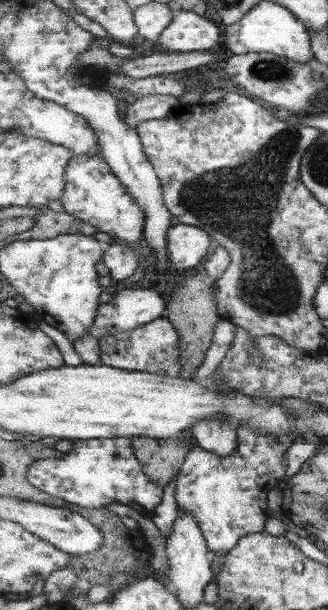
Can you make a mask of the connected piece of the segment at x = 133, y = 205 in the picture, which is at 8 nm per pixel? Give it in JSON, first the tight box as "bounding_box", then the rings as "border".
{"bounding_box":[61,153,146,244],"border":[[[101,153],[74,155],[66,168],[66,187],[61,203],[71,216],[96,227],[99,232],[111,235],[114,241],[140,244],[146,228],[146,212],[138,199],[130,195]]]}

